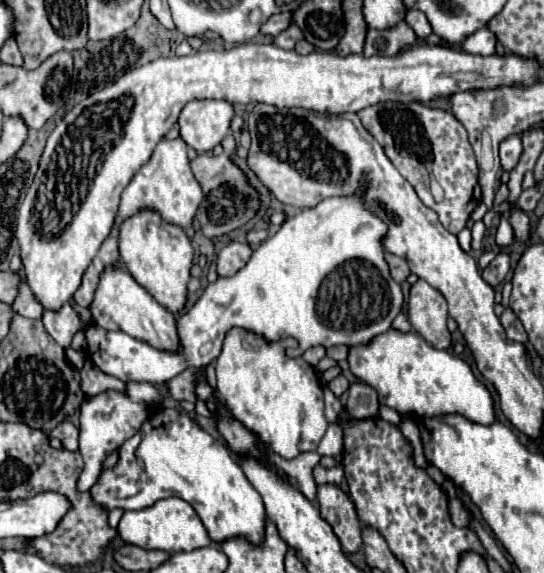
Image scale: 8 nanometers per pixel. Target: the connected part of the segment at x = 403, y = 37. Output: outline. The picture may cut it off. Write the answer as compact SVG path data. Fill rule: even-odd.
M402 21L392 29L378 31L378 29L368 29L366 33L366 45L364 45L364 55L386 55L392 57L400 53L402 49L414 45L418 41L416 33Z

